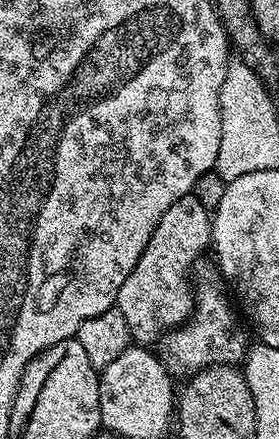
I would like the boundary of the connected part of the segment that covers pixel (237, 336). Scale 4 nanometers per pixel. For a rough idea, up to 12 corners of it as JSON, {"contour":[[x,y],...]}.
{"contour":[[216,264],[195,273],[192,317],[159,345],[184,375],[244,362],[251,341]]}

